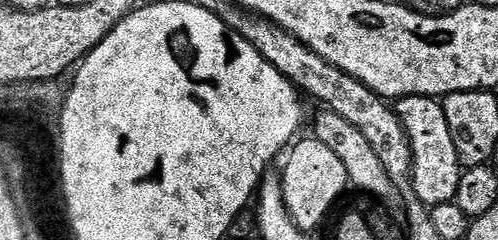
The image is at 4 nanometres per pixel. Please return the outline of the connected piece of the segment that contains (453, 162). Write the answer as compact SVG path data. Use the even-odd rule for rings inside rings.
M403 96L396 101L395 111L409 135L413 147L413 192L426 206L451 204L457 199L463 165L447 126L444 107L431 96Z

